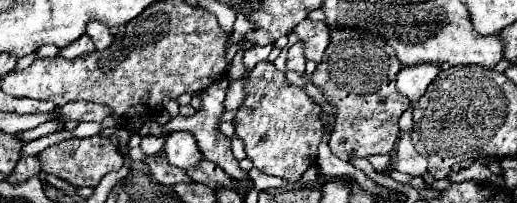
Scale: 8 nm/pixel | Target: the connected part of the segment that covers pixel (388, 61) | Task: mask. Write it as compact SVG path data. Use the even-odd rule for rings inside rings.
M357 29L331 31L331 43L311 81L337 111L335 135L331 135L329 147L335 155L343 155L339 159L351 161L357 157L385 155L395 147L399 139L399 117L409 109L409 99L395 87L399 69L401 63L395 49L383 37Z

